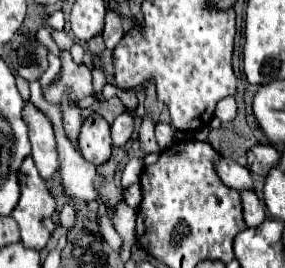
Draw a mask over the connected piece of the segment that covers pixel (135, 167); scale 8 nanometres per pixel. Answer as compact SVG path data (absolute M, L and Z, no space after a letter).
M133 156L129 158L125 170L123 170L123 176L121 176L121 192L125 192L131 184L139 182L139 176L141 176L141 170L143 170L143 164L141 164L141 158Z

